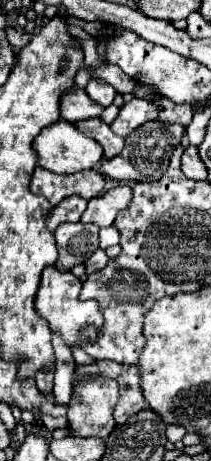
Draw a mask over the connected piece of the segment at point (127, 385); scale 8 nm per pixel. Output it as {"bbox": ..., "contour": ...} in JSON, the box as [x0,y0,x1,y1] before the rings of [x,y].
{"bbox":[75,360,145,424],"contour":[[[109,360],[93,362],[89,366],[77,366],[75,374],[81,376],[109,376],[119,382],[119,402],[115,406],[113,418],[117,424],[125,424],[129,416],[135,416],[145,408],[145,398],[141,396],[141,372],[137,364],[117,364]]]}

